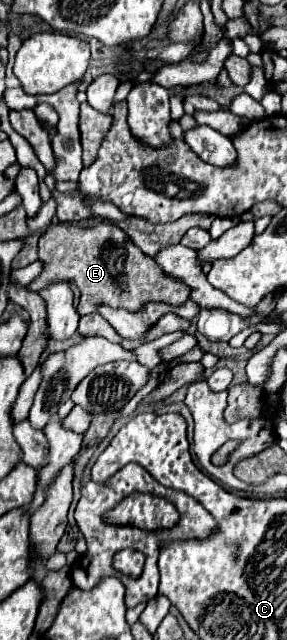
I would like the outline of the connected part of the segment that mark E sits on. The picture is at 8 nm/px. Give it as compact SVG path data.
M109 219L91 227L53 223L53 227L47 227L47 231L39 237L39 259L45 263L45 269L27 287L31 287L31 291L41 291L53 283L73 281L81 291L79 315L95 313L99 303L139 309L147 301L167 301L171 305L179 305L189 295L189 287L181 279L167 275L155 259L145 255L127 235L119 243L119 227L115 227Z

